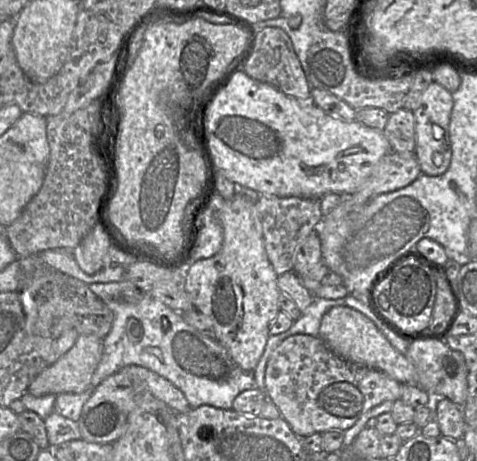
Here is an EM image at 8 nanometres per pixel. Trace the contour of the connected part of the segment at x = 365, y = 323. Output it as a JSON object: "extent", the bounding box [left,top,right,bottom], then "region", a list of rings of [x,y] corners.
{"extent":[318,307,420,386],"region":[[[334,307],[320,323],[318,337],[340,358],[355,364],[380,370],[402,385],[420,386],[419,377],[405,354],[398,352],[377,326],[363,313],[350,307]]]}

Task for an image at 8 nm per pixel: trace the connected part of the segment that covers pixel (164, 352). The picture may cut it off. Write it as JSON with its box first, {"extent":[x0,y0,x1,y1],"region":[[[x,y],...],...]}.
{"extent":[53,280,256,422],"region":[[[122,280],[93,283],[90,288],[113,311],[112,328],[103,339],[102,359],[90,387],[78,394],[58,394],[53,406],[54,413],[78,422],[85,403],[95,389],[107,377],[129,365],[145,367],[169,380],[184,393],[192,408],[209,405],[232,409],[240,393],[256,386],[254,371],[241,369],[212,331],[200,331],[191,326],[180,312],[169,308],[151,294],[144,293],[135,284]]]}

